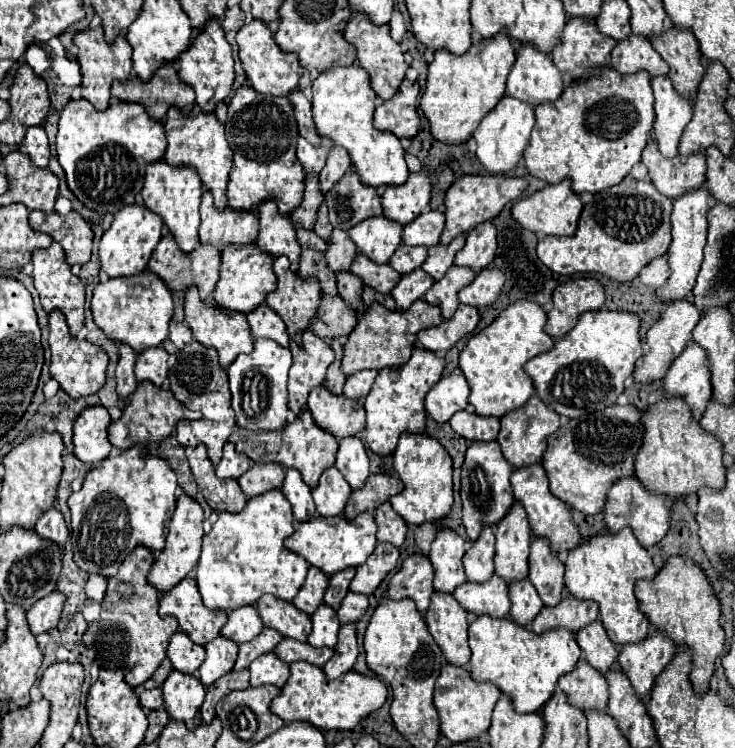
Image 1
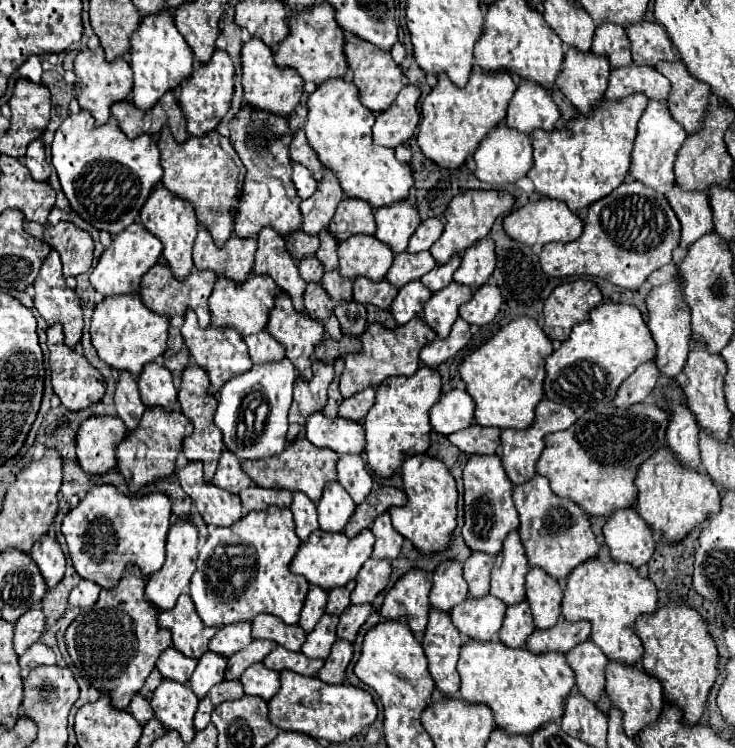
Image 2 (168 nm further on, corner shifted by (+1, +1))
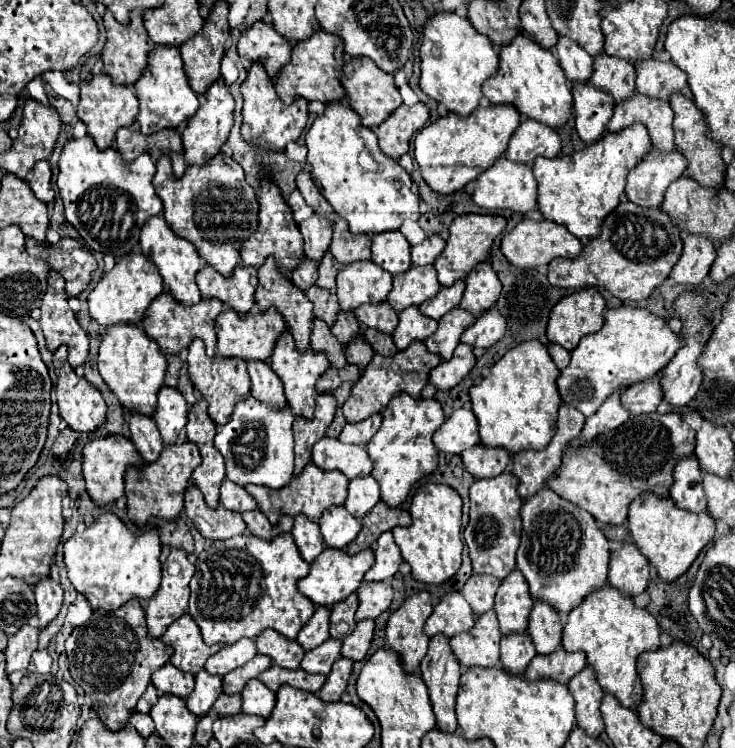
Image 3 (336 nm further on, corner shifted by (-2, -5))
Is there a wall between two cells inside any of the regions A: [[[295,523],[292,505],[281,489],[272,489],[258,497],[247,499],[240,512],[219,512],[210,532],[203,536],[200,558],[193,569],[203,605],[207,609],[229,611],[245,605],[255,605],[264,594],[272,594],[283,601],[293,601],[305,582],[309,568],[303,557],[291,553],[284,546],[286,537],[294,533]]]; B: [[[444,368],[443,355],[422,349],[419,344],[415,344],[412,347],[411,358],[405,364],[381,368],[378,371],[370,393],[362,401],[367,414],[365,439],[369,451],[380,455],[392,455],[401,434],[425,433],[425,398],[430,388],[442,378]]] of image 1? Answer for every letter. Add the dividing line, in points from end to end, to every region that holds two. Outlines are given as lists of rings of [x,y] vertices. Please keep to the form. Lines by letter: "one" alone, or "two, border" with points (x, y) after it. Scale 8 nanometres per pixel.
A: one
B: one

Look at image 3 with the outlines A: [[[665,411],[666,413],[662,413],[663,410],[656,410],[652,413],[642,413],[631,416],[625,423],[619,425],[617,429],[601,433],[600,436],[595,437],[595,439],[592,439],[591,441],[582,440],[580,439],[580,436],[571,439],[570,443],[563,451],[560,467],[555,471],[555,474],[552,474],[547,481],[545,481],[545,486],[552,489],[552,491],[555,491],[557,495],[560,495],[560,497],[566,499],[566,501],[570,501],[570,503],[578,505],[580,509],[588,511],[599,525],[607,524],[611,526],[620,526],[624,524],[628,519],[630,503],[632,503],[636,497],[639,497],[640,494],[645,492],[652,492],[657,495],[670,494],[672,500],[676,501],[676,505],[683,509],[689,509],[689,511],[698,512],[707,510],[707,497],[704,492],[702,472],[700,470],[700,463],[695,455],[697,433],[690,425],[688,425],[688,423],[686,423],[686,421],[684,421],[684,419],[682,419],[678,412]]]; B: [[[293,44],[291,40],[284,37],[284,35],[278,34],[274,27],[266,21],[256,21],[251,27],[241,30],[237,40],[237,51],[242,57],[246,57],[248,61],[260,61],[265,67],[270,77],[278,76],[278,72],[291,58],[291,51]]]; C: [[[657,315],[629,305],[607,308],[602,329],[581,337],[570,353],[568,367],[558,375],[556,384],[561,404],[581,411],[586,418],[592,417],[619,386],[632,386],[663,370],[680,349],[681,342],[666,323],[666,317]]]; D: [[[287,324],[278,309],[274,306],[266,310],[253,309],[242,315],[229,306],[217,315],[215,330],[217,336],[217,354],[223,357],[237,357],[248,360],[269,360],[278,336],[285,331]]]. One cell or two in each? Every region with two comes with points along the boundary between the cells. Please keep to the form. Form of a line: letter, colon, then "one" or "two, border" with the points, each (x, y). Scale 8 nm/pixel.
A: two, border (694, 454), (686, 454), (675, 463), (672, 468), (672, 483), (668, 491), (669, 493)
B: one
C: one
D: one

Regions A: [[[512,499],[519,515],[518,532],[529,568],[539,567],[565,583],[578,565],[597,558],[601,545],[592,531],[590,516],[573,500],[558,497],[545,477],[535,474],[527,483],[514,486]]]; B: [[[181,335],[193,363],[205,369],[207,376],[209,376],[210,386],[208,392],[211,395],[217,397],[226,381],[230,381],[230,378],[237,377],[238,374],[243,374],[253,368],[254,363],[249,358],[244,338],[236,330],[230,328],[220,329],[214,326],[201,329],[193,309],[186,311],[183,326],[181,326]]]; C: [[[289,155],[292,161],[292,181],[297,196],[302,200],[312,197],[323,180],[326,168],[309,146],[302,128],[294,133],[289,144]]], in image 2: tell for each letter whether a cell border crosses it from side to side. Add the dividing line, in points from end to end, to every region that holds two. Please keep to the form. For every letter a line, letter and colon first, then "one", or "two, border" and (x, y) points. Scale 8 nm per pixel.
A: one
B: one
C: two, border (292, 162), (302, 164), (318, 183)

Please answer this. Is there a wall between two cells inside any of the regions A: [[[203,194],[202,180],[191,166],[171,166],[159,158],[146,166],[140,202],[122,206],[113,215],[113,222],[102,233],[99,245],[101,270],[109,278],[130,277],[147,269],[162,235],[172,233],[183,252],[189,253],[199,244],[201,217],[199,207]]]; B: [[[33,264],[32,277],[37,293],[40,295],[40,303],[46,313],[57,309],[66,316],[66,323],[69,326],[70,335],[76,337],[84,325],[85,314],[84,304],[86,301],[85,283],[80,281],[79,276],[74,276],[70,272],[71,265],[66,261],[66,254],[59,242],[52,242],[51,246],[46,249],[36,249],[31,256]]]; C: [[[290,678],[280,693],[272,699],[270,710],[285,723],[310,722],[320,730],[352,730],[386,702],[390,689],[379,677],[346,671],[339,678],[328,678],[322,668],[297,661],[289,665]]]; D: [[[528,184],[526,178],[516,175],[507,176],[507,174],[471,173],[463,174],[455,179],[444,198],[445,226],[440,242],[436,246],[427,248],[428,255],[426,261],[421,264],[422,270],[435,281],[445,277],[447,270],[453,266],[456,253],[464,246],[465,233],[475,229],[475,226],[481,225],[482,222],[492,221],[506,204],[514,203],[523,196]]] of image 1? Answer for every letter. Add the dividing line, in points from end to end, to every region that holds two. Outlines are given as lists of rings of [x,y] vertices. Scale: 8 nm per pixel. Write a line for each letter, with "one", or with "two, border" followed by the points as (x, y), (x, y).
A: two, border (140, 202), (161, 219), (165, 229)
B: one
C: one
D: two, border (464, 234), (458, 234), (448, 244), (439, 243)

